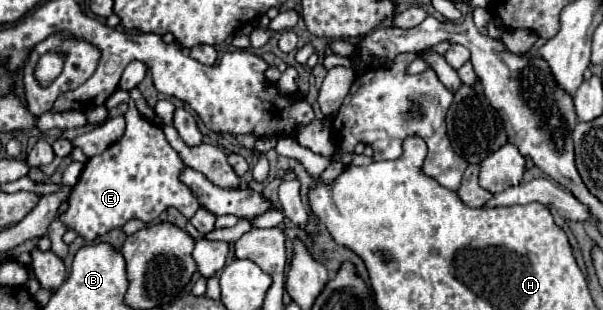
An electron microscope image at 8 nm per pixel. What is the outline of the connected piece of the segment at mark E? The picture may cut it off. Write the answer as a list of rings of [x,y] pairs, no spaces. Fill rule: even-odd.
[[[133,102],[125,112],[125,120],[127,128],[123,138],[111,144],[103,154],[87,160],[81,178],[71,192],[69,208],[59,216],[67,228],[75,228],[79,236],[87,240],[95,240],[113,228],[121,228],[133,218],[151,222],[169,206],[175,206],[185,218],[191,218],[199,208],[197,198],[179,178],[183,160],[169,146],[161,126],[141,116]]]

